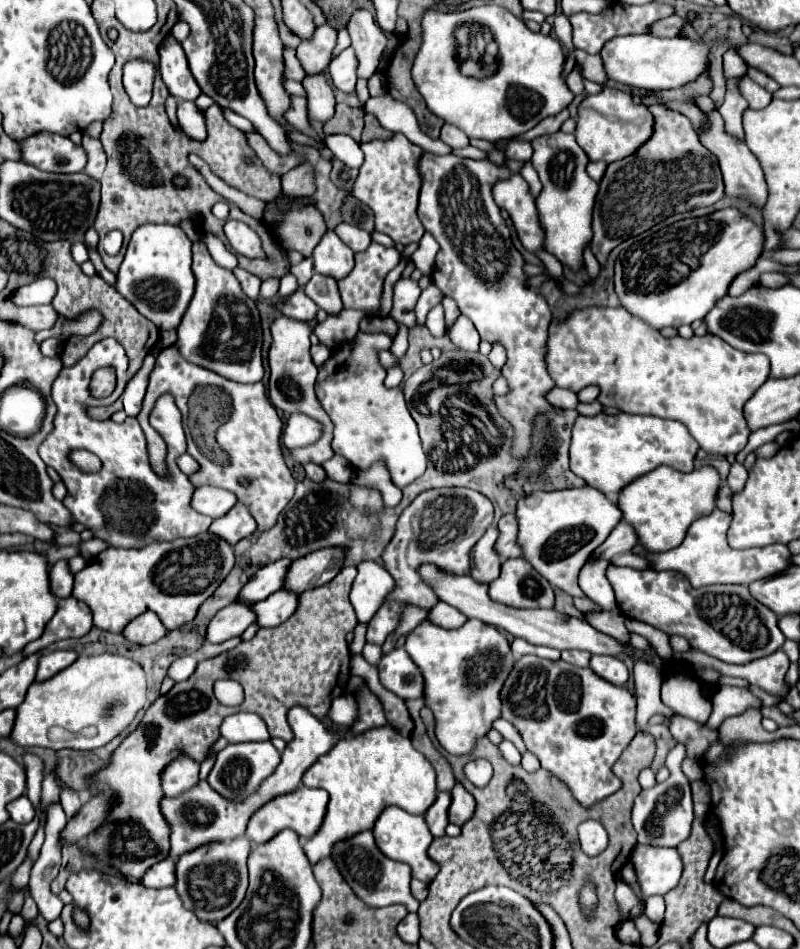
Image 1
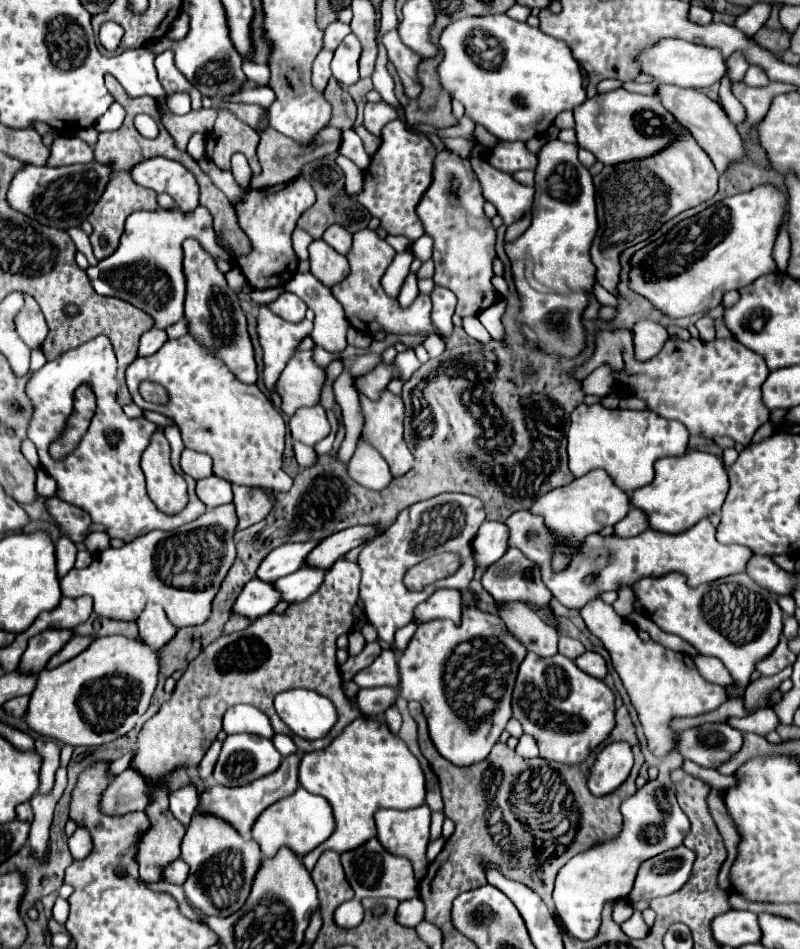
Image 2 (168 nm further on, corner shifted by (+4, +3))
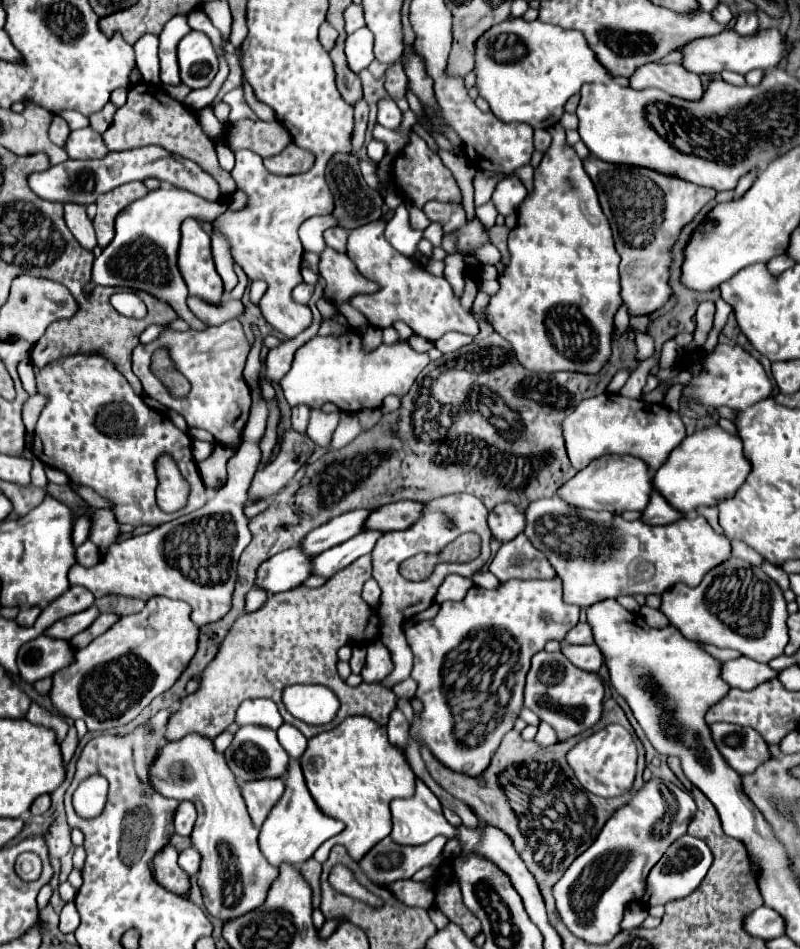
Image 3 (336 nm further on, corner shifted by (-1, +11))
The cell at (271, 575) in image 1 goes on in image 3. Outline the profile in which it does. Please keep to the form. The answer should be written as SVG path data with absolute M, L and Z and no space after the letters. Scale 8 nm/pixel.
M357 509L357 511L349 511L345 515L339 515L335 519L331 519L329 523L313 529L313 533L309 533L309 537L303 537L297 547L305 549L305 553L313 553L313 555L319 555L351 537L355 537L361 527L363 527L363 521L367 519L371 511L365 511L365 509Z

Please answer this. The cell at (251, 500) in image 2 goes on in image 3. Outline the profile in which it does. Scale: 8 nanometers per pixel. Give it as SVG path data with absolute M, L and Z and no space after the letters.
M293 429L287 431L281 439L279 455L271 461L271 465L255 473L249 487L249 501L257 503L275 497L281 489L285 489L295 477L297 469L303 465L303 461L311 457L313 449L315 445L307 435L301 435Z

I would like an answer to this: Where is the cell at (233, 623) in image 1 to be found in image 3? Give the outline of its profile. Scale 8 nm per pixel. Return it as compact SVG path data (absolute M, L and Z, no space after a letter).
M293 547L259 565L255 587L265 589L269 595L289 591L301 585L309 577L309 571L311 557L305 555L299 547Z

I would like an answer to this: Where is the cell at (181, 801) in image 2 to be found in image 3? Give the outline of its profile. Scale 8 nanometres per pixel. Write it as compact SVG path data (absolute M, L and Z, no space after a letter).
M179 801L177 813L175 813L175 833L189 837L193 831L195 819L197 819L197 809L193 801Z

